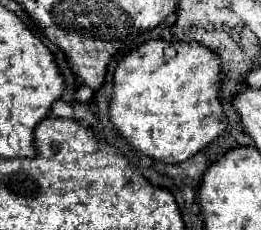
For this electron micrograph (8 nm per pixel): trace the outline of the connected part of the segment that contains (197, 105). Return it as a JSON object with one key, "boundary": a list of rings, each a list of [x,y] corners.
{"boundary":[[[148,40],[118,62],[114,74],[114,96],[110,100],[110,116],[120,134],[142,154],[162,162],[184,162],[198,150],[214,142],[226,128],[226,114],[220,102],[222,66],[216,52],[198,42]]]}

